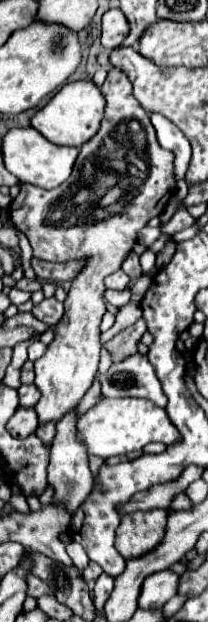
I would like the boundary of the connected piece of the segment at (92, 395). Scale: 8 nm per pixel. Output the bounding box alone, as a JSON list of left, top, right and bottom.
[76,382,100,418]

